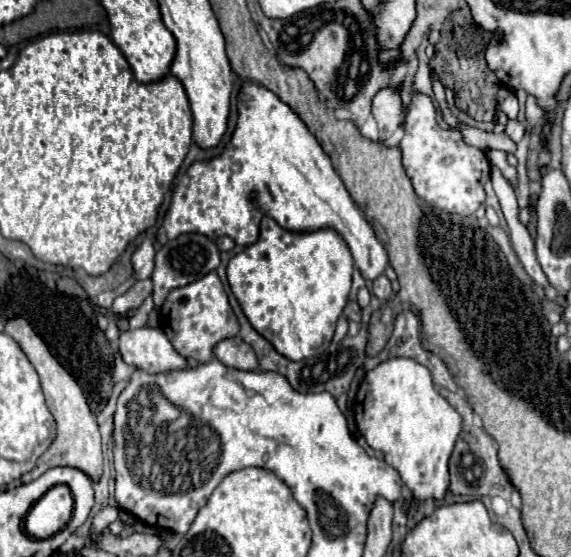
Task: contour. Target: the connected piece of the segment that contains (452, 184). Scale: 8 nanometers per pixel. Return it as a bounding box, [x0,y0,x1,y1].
[400,93,490,217]

